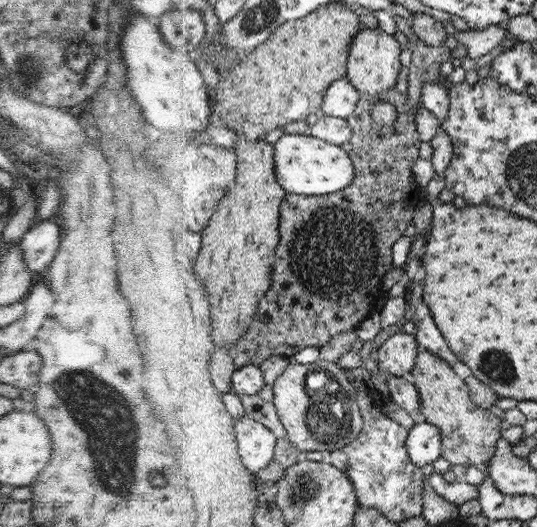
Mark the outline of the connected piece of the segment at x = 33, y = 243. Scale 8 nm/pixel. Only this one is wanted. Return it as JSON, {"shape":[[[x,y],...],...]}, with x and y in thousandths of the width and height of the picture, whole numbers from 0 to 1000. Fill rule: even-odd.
{"shape":[[[86,416],[60,429],[37,454],[41,480],[45,480],[45,491],[48,491],[48,507],[52,507],[60,518],[82,518],[84,509],[95,503],[104,486],[104,478],[108,478],[112,454],[114,427],[110,416],[95,416],[95,419],[93,416]]]}

